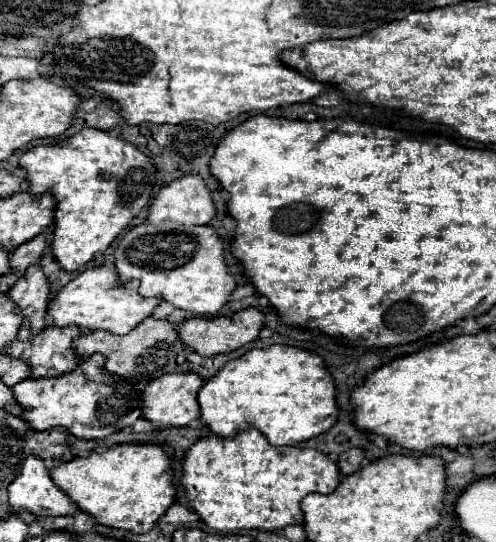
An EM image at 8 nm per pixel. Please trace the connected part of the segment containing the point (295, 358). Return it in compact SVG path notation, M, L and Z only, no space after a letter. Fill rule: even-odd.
M270 345L266 349L252 349L238 359L228 361L212 379L204 383L198 391L198 403L202 409L202 421L212 429L214 435L232 437L240 429L256 427L272 445L296 445L326 433L338 421L338 403L334 377L328 371L324 359L312 351L290 347L290 345Z

